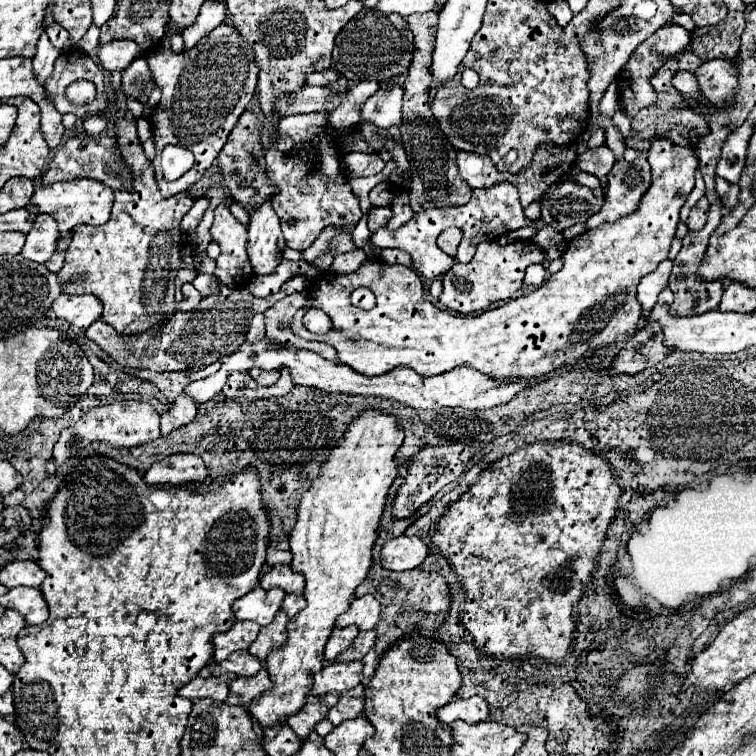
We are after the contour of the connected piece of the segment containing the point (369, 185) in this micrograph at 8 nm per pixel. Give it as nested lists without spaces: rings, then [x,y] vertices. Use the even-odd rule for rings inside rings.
[[[389,161],[385,165],[384,169],[378,175],[349,180],[352,191],[359,197],[360,208],[364,214],[372,207],[369,200],[371,189],[378,183],[385,181],[388,175],[396,168],[396,164],[393,161]]]

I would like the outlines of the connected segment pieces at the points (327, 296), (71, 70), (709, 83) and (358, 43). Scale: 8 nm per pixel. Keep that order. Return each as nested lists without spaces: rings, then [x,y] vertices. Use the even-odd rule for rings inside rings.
[[[658,137],[656,141],[652,141],[652,147],[648,149],[648,163],[650,163],[650,171],[652,171],[652,183],[650,183],[648,191],[644,193],[644,197],[642,197],[642,201],[640,201],[636,213],[630,213],[628,217],[622,217],[620,221],[604,223],[604,225],[600,225],[600,227],[596,227],[596,229],[588,229],[588,231],[582,233],[580,237],[574,237],[572,241],[568,241],[566,253],[562,255],[562,257],[564,257],[564,265],[562,265],[562,269],[560,269],[558,273],[554,273],[554,275],[548,279],[548,283],[544,283],[542,287],[530,291],[528,295],[522,295],[522,297],[518,297],[518,299],[512,299],[512,301],[508,301],[506,305],[502,305],[502,307],[498,307],[498,309],[492,309],[492,311],[486,311],[486,313],[482,313],[482,315],[474,315],[474,317],[458,317],[458,315],[452,315],[450,311],[438,309],[434,303],[430,303],[430,301],[426,299],[424,289],[422,289],[422,279],[418,277],[418,273],[416,273],[414,269],[404,267],[404,265],[388,265],[388,263],[384,263],[380,257],[374,255],[374,257],[368,257],[366,263],[364,263],[358,271],[354,271],[354,273],[338,275],[338,273],[326,273],[326,271],[324,271],[324,273],[320,273],[320,275],[308,279],[308,287],[306,287],[306,293],[308,293],[308,297],[310,297],[308,307],[318,307],[318,309],[326,311],[326,315],[328,315],[330,321],[332,321],[332,329],[330,329],[328,335],[322,335],[322,337],[319,338],[302,325],[302,315],[305,315],[308,308],[301,308],[297,311],[296,315],[292,317],[292,331],[294,331],[300,338],[309,341],[320,340],[324,341],[324,343],[328,343],[328,345],[332,345],[332,347],[336,349],[338,359],[340,359],[342,363],[350,365],[354,371],[358,371],[358,373],[362,373],[362,375],[382,375],[382,373],[388,373],[388,371],[392,371],[394,367],[402,365],[402,367],[410,367],[410,369],[414,369],[416,373],[420,373],[420,375],[424,375],[424,377],[430,377],[430,375],[446,373],[446,371],[450,371],[450,369],[454,369],[454,367],[458,367],[458,365],[468,365],[468,367],[474,367],[474,369],[478,369],[478,371],[490,375],[492,379],[510,379],[510,377],[530,379],[530,377],[538,377],[538,375],[544,375],[544,373],[550,373],[550,371],[554,371],[554,369],[558,369],[558,367],[564,367],[564,365],[576,365],[580,359],[586,359],[586,357],[588,357],[586,353],[588,353],[588,351],[594,351],[598,345],[610,345],[610,343],[616,343],[616,341],[624,341],[624,339],[628,339],[630,335],[636,333],[636,329],[638,329],[638,321],[640,321],[640,313],[642,313],[642,307],[640,307],[640,303],[638,303],[638,299],[636,299],[636,287],[638,287],[638,283],[640,283],[640,279],[642,279],[644,275],[656,271],[658,263],[664,261],[664,259],[668,259],[670,243],[672,243],[672,239],[676,237],[676,229],[678,229],[680,209],[682,209],[682,205],[686,203],[690,191],[694,189],[694,173],[696,173],[696,169],[698,169],[698,157],[696,157],[694,151],[690,151],[690,149],[686,149],[686,147],[678,147],[678,145],[674,145],[672,141],[668,141],[668,137]],[[358,287],[368,287],[368,289],[372,289],[372,293],[376,295],[376,307],[374,307],[374,309],[364,311],[364,309],[358,309],[358,307],[354,307],[354,305],[350,303],[350,293],[352,293],[354,289],[358,289]]]
[[[70,49],[64,51],[54,65],[54,73],[48,79],[48,83],[44,83],[46,95],[52,103],[56,103],[56,109],[64,115],[64,113],[74,113],[76,117],[88,117],[90,113],[98,113],[104,111],[108,107],[108,99],[104,95],[104,75],[100,71],[100,67],[88,57],[88,55],[80,55],[78,49]],[[72,81],[92,81],[96,85],[96,99],[88,105],[70,105],[68,99],[64,99],[64,89],[72,83]]]
[[[712,59],[704,61],[696,71],[694,77],[698,81],[698,87],[706,99],[710,99],[718,109],[724,109],[736,93],[738,85],[738,71],[732,61],[724,59]]]
[[[362,9],[338,33],[332,61],[338,73],[348,81],[360,83],[364,79],[376,79],[382,83],[398,75],[404,75],[406,69],[410,67],[412,53],[414,53],[414,35],[410,33],[410,27],[402,19],[402,15]],[[358,61],[372,61],[372,63],[358,63]]]

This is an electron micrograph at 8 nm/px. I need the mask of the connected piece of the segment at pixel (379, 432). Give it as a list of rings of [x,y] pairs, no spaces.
[[[364,411],[356,419],[348,423],[346,433],[338,439],[330,455],[320,467],[318,479],[310,485],[298,505],[298,519],[290,533],[290,549],[294,553],[292,569],[306,577],[304,599],[306,607],[294,615],[288,623],[288,641],[280,649],[272,649],[266,657],[266,669],[274,687],[268,693],[262,693],[254,703],[250,703],[250,715],[262,727],[274,727],[284,721],[288,715],[294,715],[306,703],[306,697],[312,689],[312,677],[324,667],[324,645],[334,631],[334,621],[340,613],[348,611],[350,597],[356,587],[368,577],[372,567],[372,547],[378,537],[380,517],[384,513],[386,497],[390,485],[398,477],[398,465],[394,463],[396,451],[404,441],[404,431],[398,427],[398,419],[394,415],[384,415],[380,411]]]

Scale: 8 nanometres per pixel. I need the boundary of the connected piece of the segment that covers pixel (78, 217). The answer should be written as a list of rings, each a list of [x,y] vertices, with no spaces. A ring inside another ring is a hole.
[[[72,179],[72,181],[64,181],[64,183],[54,183],[50,187],[38,185],[32,199],[30,199],[30,203],[36,205],[38,213],[52,215],[60,231],[72,231],[80,223],[104,225],[110,219],[112,199],[114,199],[114,191],[106,185],[102,185],[100,181]]]

